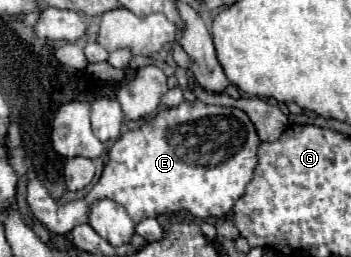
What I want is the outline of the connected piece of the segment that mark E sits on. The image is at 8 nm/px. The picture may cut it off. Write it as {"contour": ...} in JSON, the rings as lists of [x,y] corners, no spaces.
{"contour":[[[186,100],[176,108],[160,110],[154,120],[120,136],[108,152],[108,164],[98,184],[84,200],[56,204],[30,166],[26,202],[36,220],[54,236],[68,236],[74,226],[88,222],[88,206],[100,198],[110,198],[124,206],[134,222],[178,210],[188,210],[196,218],[220,218],[244,194],[256,168],[258,146],[260,138],[246,112]]]}

